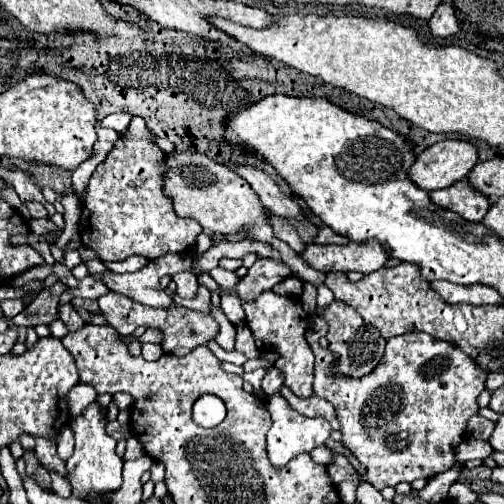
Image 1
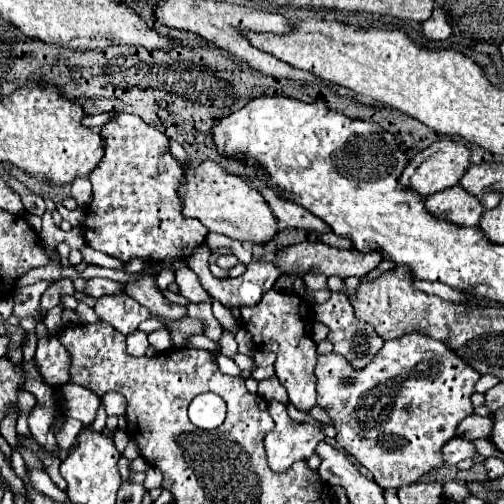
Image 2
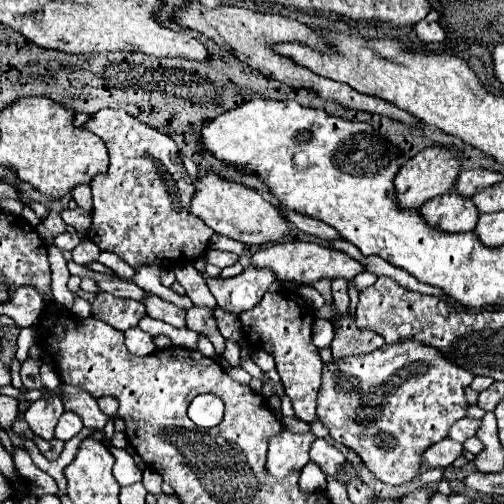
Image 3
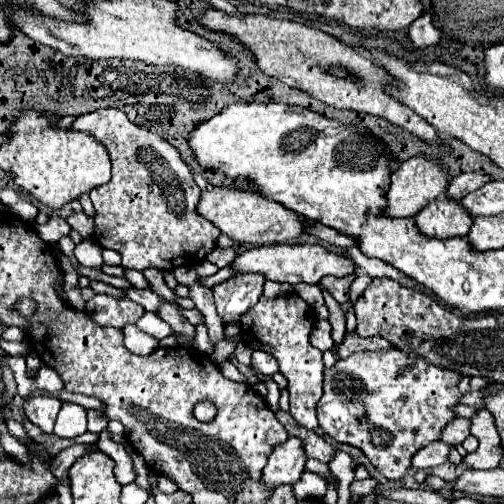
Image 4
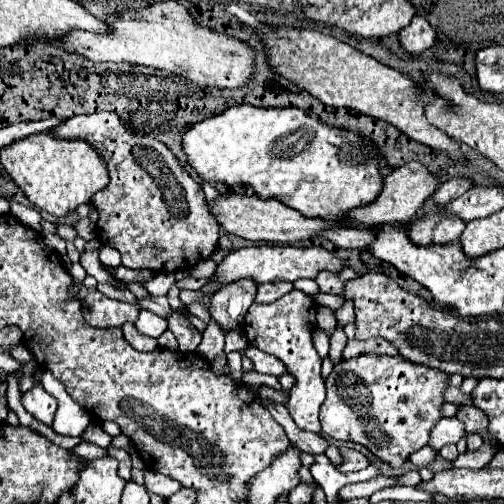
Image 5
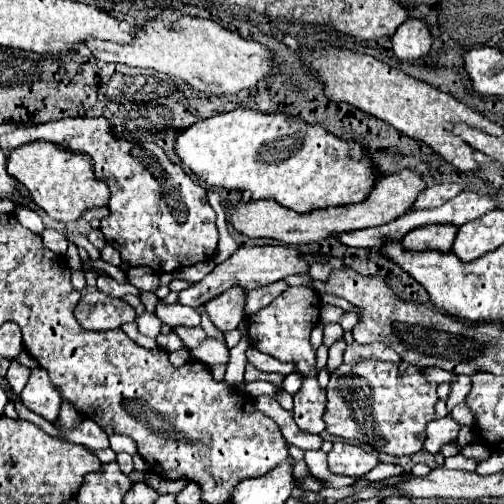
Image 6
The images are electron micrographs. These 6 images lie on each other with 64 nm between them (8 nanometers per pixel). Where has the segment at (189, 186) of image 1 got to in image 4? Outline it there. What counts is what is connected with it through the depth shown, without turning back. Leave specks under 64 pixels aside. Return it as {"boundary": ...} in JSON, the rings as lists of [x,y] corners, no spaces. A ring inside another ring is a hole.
{"boundary":[[[212,188],[208,192],[202,192],[198,212],[232,240],[248,242],[256,246],[292,242],[300,234],[308,232],[308,224],[310,224],[304,216],[292,212],[290,208],[284,208],[280,202],[266,200],[258,192],[242,192],[234,188]]]}

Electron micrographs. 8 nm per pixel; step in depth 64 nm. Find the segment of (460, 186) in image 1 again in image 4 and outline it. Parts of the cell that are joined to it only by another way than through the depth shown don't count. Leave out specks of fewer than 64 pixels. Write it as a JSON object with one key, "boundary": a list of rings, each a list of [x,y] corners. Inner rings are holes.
{"boundary":[[[444,196],[432,200],[426,208],[418,212],[414,220],[420,234],[440,240],[466,236],[468,228],[472,226],[472,218],[464,212],[464,208],[460,208],[460,202],[444,200]]]}

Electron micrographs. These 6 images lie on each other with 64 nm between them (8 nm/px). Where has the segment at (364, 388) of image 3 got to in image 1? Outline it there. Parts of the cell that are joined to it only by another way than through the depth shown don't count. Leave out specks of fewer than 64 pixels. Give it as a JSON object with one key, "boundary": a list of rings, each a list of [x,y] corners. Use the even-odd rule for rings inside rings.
{"boundary":[[[314,318],[310,324],[310,330],[306,333],[306,340],[316,356],[316,368],[314,368],[314,394],[318,398],[328,400],[336,416],[340,420],[340,432],[344,446],[360,460],[360,464],[366,468],[364,480],[368,480],[376,490],[382,490],[384,486],[396,486],[400,482],[414,482],[416,478],[432,478],[440,472],[450,470],[454,462],[452,448],[460,444],[464,438],[466,422],[470,416],[478,412],[476,398],[484,390],[486,374],[484,370],[474,364],[460,348],[436,340],[430,334],[424,332],[408,332],[396,338],[390,338],[386,342],[386,350],[378,366],[362,378],[350,378],[350,376],[338,376],[334,370],[334,364],[338,364],[338,356],[330,350],[320,348],[319,339],[326,336],[328,324],[320,318]]]}

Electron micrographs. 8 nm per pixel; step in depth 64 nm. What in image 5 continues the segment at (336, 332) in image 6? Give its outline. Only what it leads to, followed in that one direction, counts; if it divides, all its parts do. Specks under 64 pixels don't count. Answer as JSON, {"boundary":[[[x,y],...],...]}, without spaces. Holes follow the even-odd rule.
{"boundary":[[[318,306],[318,316],[316,318],[318,318],[318,328],[322,328],[328,336],[332,336],[336,326],[338,326],[338,322],[334,318],[334,312],[326,306]]]}

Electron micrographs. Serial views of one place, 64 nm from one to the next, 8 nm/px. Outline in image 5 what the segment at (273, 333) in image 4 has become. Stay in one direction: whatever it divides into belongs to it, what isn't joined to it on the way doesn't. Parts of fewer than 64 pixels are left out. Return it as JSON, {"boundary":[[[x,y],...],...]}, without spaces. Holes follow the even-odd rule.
{"boundary":[[[292,290],[284,294],[280,300],[270,304],[252,304],[248,314],[244,316],[244,334],[250,346],[256,346],[262,352],[274,354],[278,360],[284,362],[288,374],[296,378],[296,386],[290,390],[288,410],[294,422],[308,432],[320,434],[320,406],[326,398],[324,380],[320,376],[320,356],[312,344],[312,332],[316,328],[316,302],[312,296],[304,294],[302,290]]]}

